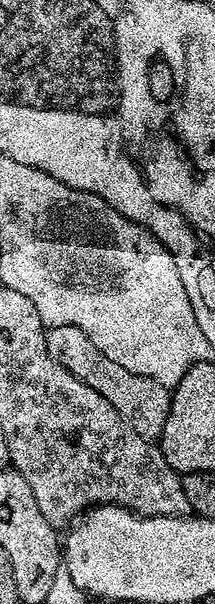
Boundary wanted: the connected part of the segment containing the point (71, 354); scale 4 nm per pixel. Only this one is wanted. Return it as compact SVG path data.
M75 325L50 327L46 330L45 340L51 357L55 357L55 361L63 364L72 375L79 377L83 385L91 385L91 389L95 389L95 393L107 400L119 417L123 417L123 421L127 421L127 425L139 433L139 437L150 441L160 440L163 425L167 425L170 388L159 385L159 381L151 377L131 373L131 369L123 369L123 365L115 365L115 361L103 357L103 353L91 345L91 337L87 337L87 333Z

